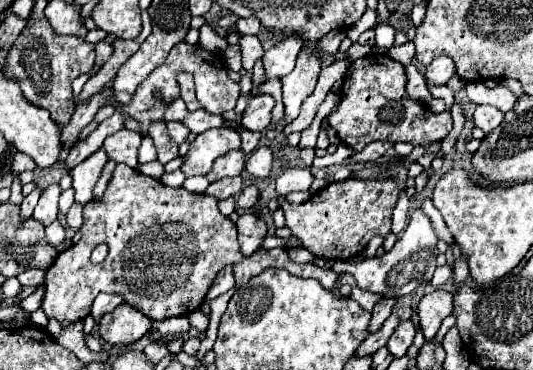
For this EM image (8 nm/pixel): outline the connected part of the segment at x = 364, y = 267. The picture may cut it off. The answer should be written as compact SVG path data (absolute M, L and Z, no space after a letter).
M418 208L410 214L408 218L408 226L402 232L404 236L398 238L396 246L386 252L382 258L366 258L362 262L334 262L332 270L336 272L350 272L356 278L356 286L362 290L370 290L376 292L380 296L406 296L412 294L420 284L430 282L432 274L436 270L436 244L438 244L438 234L432 228L430 218Z

